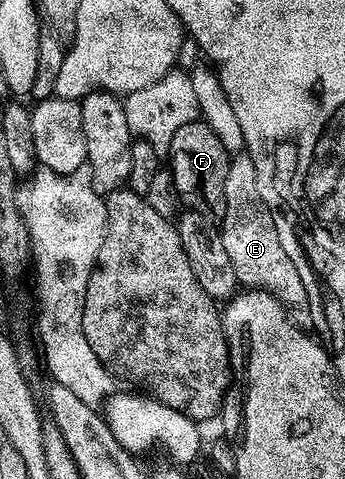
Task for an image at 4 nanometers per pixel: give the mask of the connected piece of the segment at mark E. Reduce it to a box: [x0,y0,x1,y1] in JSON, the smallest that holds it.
[219,152,313,331]

